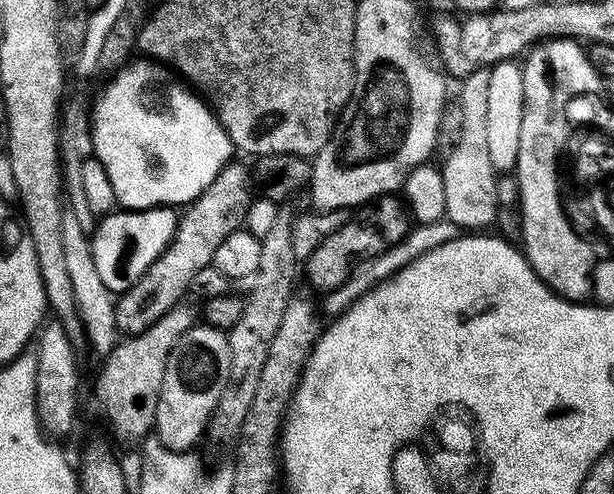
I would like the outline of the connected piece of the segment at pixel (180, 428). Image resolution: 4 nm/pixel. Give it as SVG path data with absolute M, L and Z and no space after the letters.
M194 326L176 344L176 349L166 362L166 378L162 378L162 394L158 394L158 410L154 435L174 452L191 453L195 444L205 439L208 422L211 420L222 394L228 389L232 378L232 355L227 331L207 326Z

